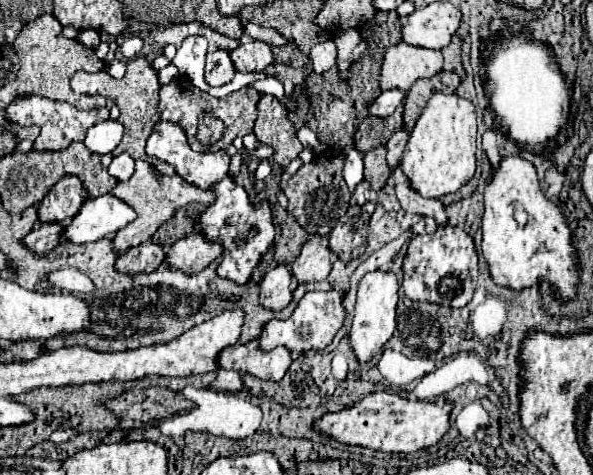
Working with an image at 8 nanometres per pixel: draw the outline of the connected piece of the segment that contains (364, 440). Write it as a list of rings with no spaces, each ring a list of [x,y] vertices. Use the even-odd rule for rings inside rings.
[[[373,392],[347,410],[325,414],[317,422],[317,428],[323,434],[345,444],[357,444],[371,450],[407,454],[407,452],[417,452],[421,448],[435,446],[449,432],[451,410],[453,410],[453,402],[449,400],[425,402],[425,400],[409,400],[389,392]]]

